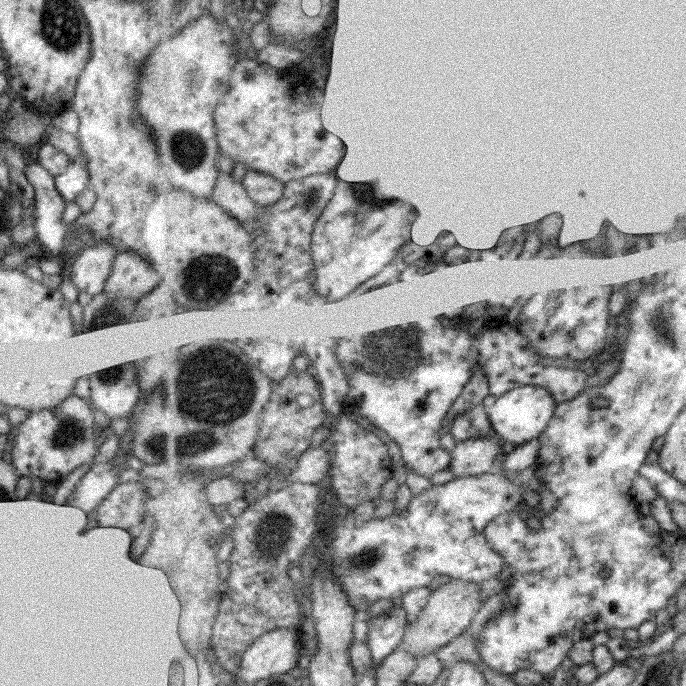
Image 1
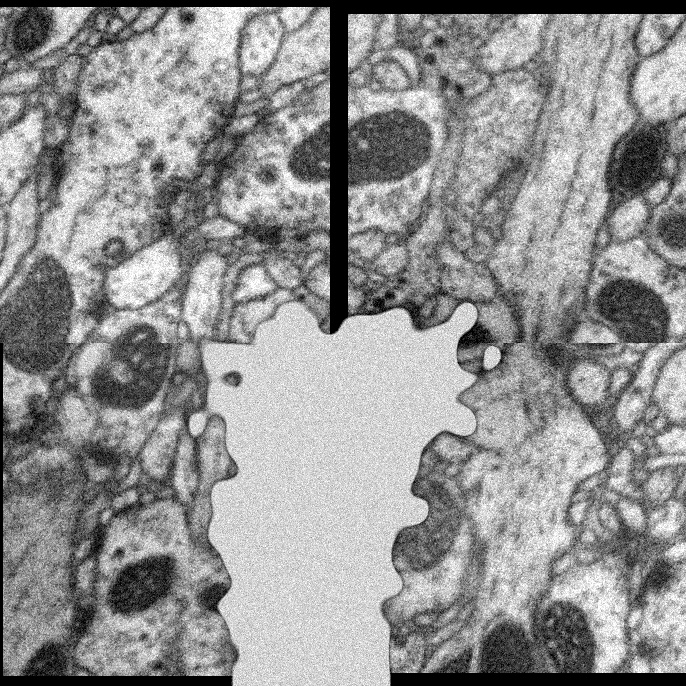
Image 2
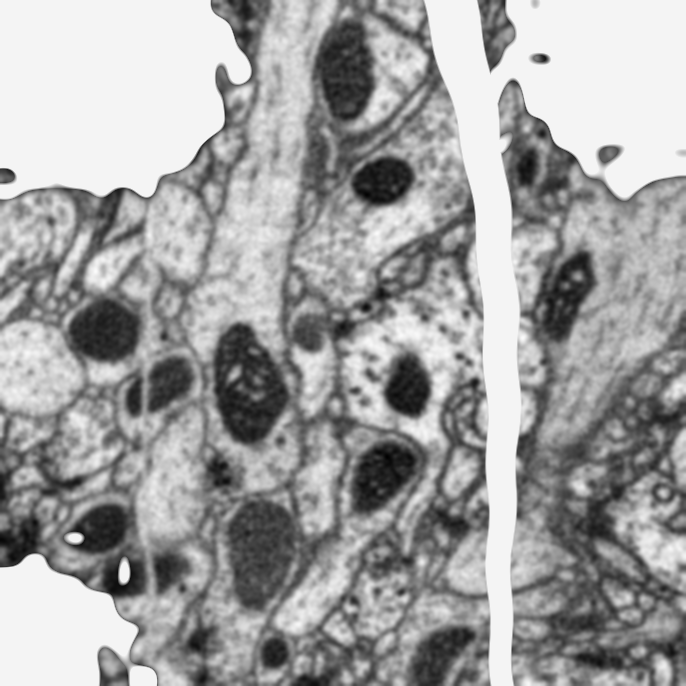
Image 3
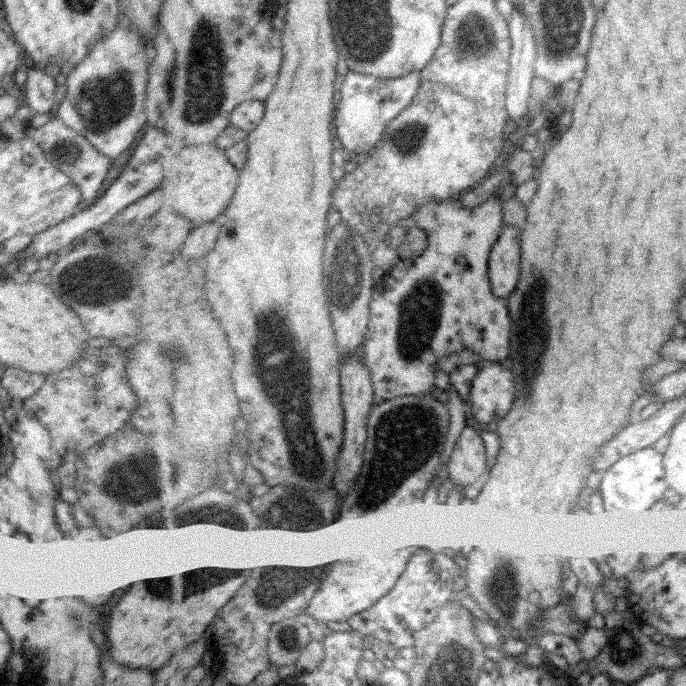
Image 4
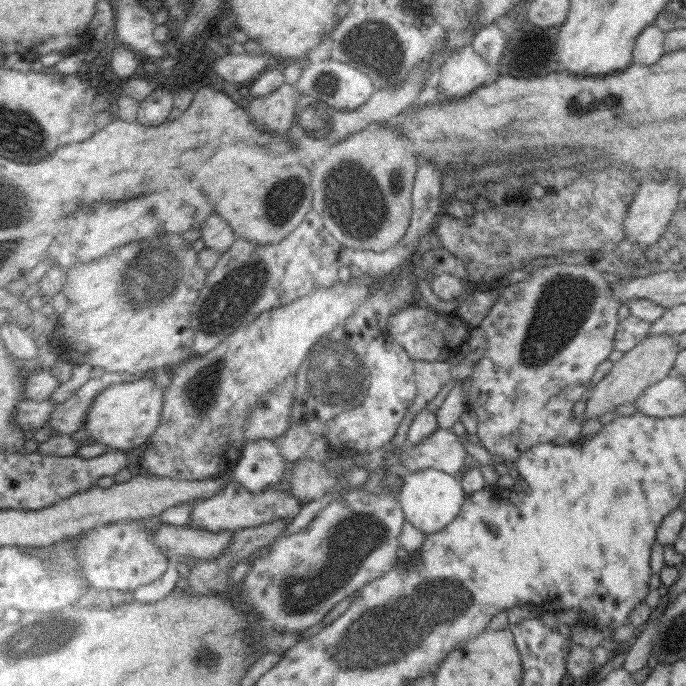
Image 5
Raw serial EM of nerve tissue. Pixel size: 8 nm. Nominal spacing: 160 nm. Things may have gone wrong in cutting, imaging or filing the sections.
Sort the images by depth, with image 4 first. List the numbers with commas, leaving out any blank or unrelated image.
4, 3, 1, 5, 2

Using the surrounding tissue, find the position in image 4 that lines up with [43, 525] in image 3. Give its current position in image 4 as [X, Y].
[51, 481]

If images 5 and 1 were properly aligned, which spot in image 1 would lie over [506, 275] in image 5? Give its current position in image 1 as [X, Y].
[294, 530]

